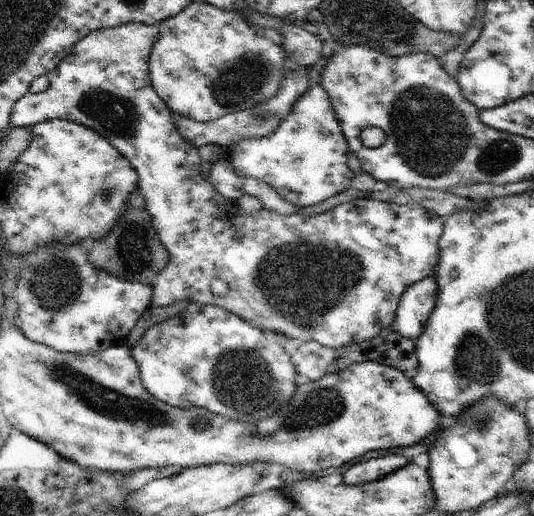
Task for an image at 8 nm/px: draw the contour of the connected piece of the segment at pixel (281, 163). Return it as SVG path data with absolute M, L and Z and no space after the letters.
M313 85L291 108L291 112L281 120L277 130L271 137L243 138L237 146L231 150L225 150L223 146L223 160L229 160L235 174L243 176L245 180L257 178L265 184L269 184L285 202L299 204L299 208L317 205L332 196L339 195L349 189L351 180L355 177L354 172L347 166L347 156L351 153L347 140L343 136L339 122L335 116L333 106L329 102L327 92L319 85Z

